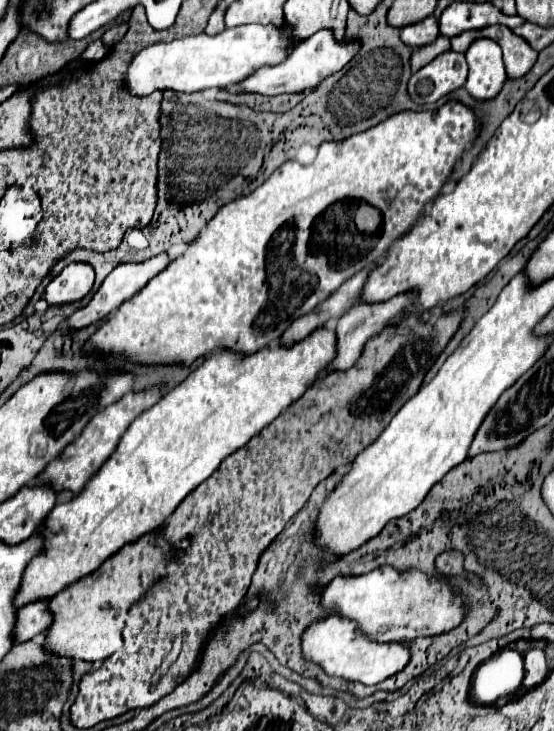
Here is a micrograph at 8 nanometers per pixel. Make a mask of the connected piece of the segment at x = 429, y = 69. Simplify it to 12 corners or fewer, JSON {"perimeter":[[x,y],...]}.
{"perimeter":[[448,51],[410,77],[418,105],[466,83],[464,55]]}

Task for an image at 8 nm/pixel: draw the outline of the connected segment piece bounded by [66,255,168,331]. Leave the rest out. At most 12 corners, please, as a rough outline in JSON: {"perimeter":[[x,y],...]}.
{"perimeter":[[166,255],[118,265],[86,307],[68,317],[78,331],[114,313],[166,265]]}

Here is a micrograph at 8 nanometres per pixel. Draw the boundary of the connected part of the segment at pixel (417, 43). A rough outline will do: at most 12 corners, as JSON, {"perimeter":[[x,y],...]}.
{"perimeter":[[436,17],[400,29],[400,39],[422,47],[438,37]]}

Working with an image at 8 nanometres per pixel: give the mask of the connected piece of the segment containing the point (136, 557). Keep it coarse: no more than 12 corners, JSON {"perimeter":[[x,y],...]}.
{"perimeter":[[160,531],[50,603],[42,647],[104,661],[128,611],[164,573]]}

